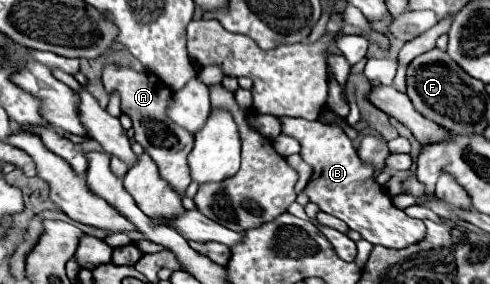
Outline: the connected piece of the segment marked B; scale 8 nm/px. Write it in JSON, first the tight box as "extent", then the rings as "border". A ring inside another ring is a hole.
{"extent":[281,117,425,248],"border":[[[281,117],[281,131],[293,136],[301,144],[301,158],[313,166],[313,176],[305,194],[319,210],[341,218],[351,230],[357,230],[367,242],[385,248],[407,248],[425,238],[423,220],[409,218],[403,210],[395,208],[391,196],[383,188],[369,188],[375,182],[373,168],[365,168],[357,160],[357,148],[347,138],[339,124],[315,124],[302,118]]]}

